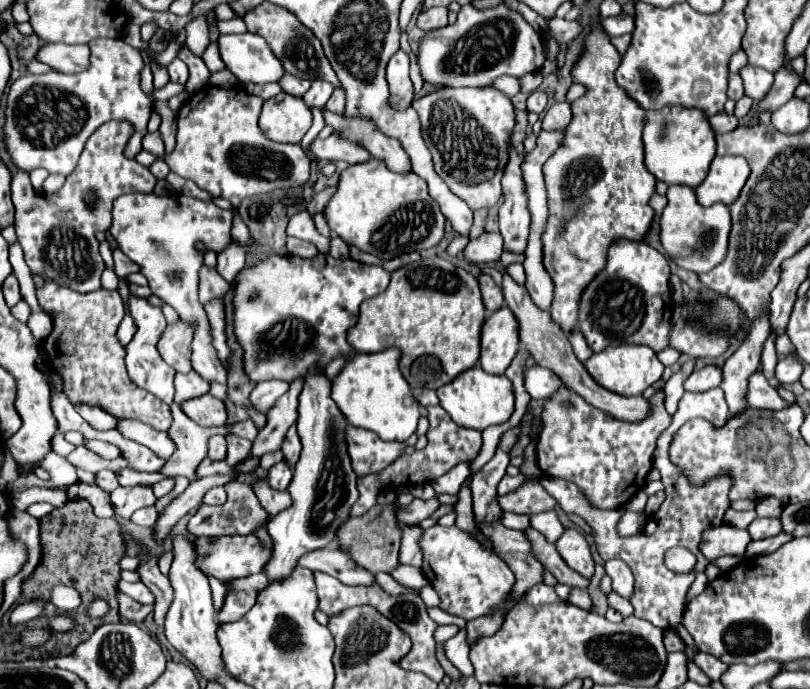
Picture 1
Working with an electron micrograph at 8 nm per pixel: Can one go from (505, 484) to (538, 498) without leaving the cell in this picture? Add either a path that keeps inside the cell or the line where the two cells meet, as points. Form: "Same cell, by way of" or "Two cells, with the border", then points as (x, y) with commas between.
Two cells, with the border (498, 493), (508, 494), (511, 492), (515, 492), (516, 489), (520, 488), (520, 485), (523, 485), (525, 483), (526, 477)

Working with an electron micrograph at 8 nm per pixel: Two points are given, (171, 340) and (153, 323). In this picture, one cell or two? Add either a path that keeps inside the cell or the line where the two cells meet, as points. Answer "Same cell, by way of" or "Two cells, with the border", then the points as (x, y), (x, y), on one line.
Two cells, with the border (167, 324), (164, 334), (159, 338), (157, 348), (162, 359), (175, 372)

